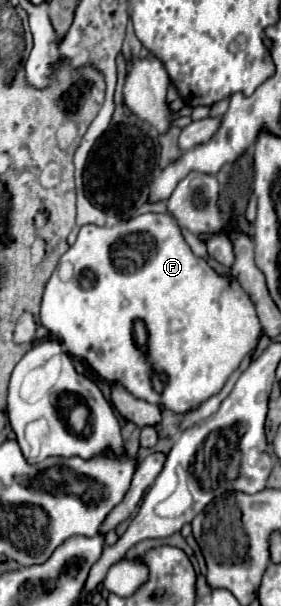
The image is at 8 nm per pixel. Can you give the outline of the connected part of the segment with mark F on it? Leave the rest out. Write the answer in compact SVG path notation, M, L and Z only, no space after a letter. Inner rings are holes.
M153 212L135 216L127 222L119 222L111 228L101 228L101 226L93 226L93 224L83 226L79 230L75 244L61 256L53 276L49 278L49 282L45 286L43 304L41 304L41 324L51 332L51 336L55 336L63 344L63 348L71 356L87 360L91 364L91 368L103 380L119 382L133 396L153 402L153 404L163 404L167 410L173 410L177 414L185 414L189 410L195 410L207 398L211 398L215 392L219 392L219 388L223 388L223 384L227 382L231 372L239 368L241 360L257 346L257 342L261 338L261 324L259 324L259 318L255 312L255 304L251 304L251 298L247 296L247 292L243 292L243 288L239 288L239 282L233 277L219 276L217 272L213 272L203 258L199 258L191 252L191 248L183 240L183 234L181 234L177 222L169 214L153 214ZM137 320L143 322L143 326L147 330L147 344L145 346L137 346L137 342L133 338L133 326Z

